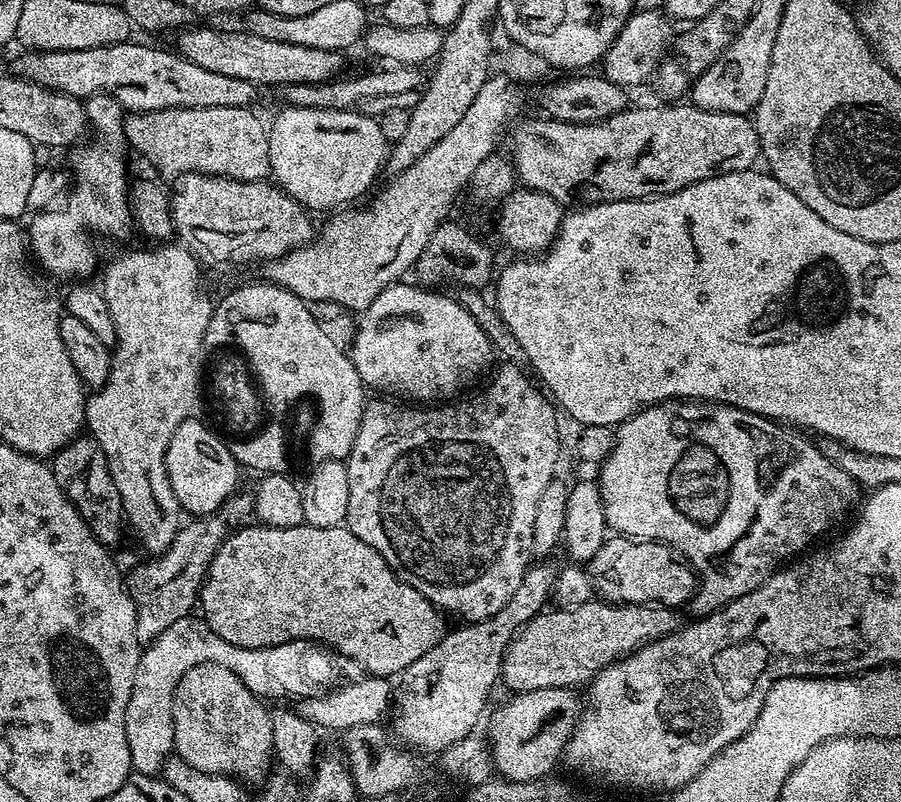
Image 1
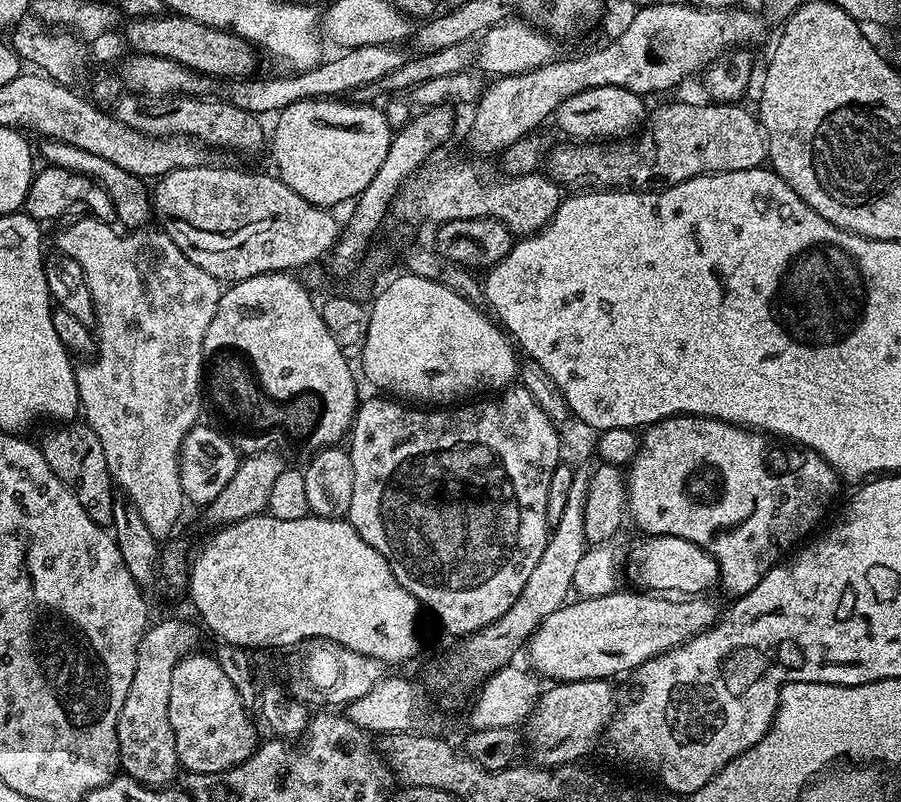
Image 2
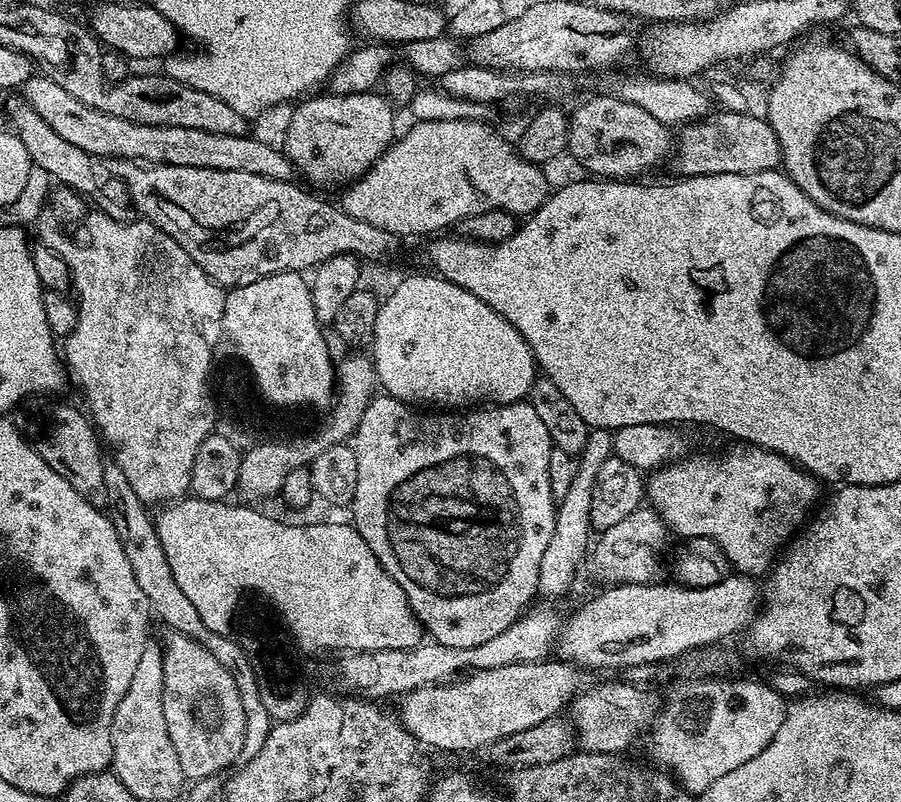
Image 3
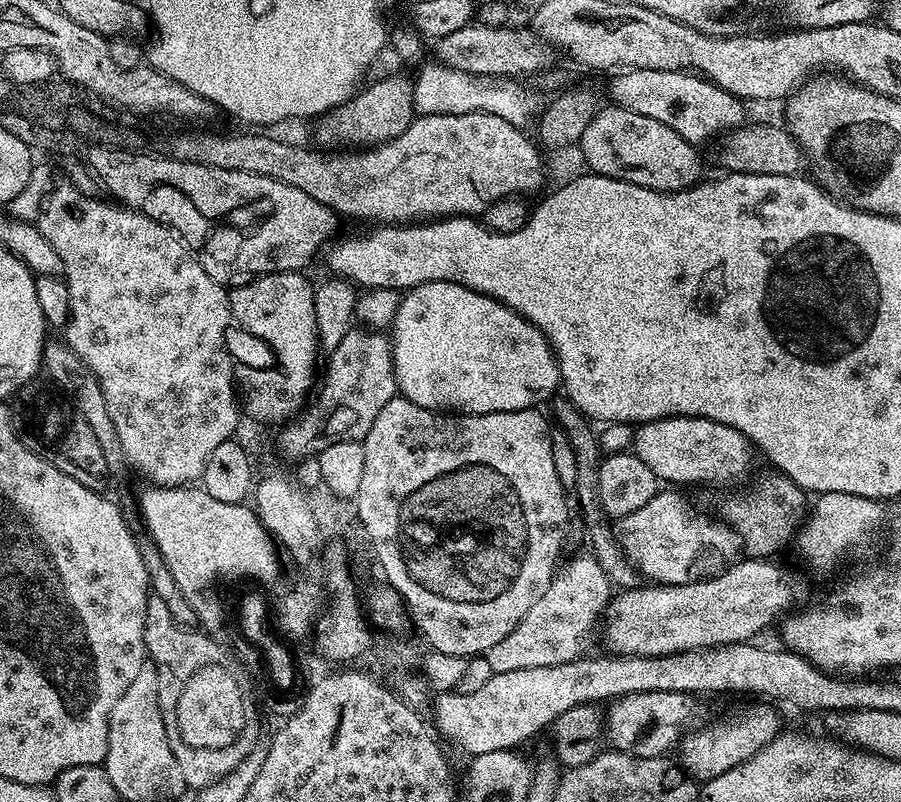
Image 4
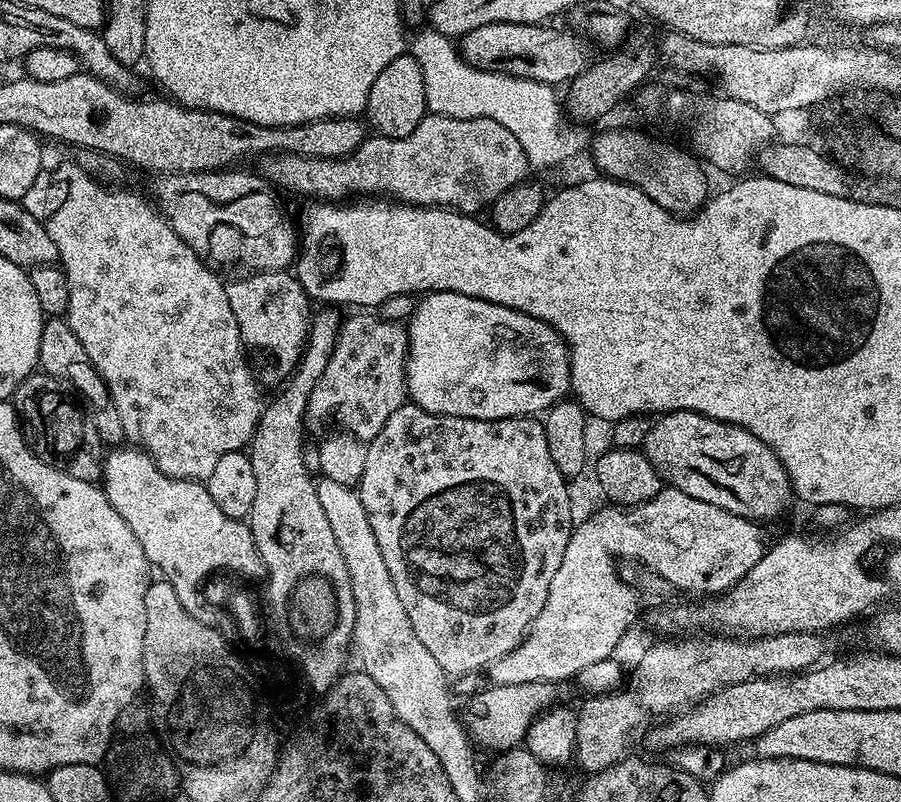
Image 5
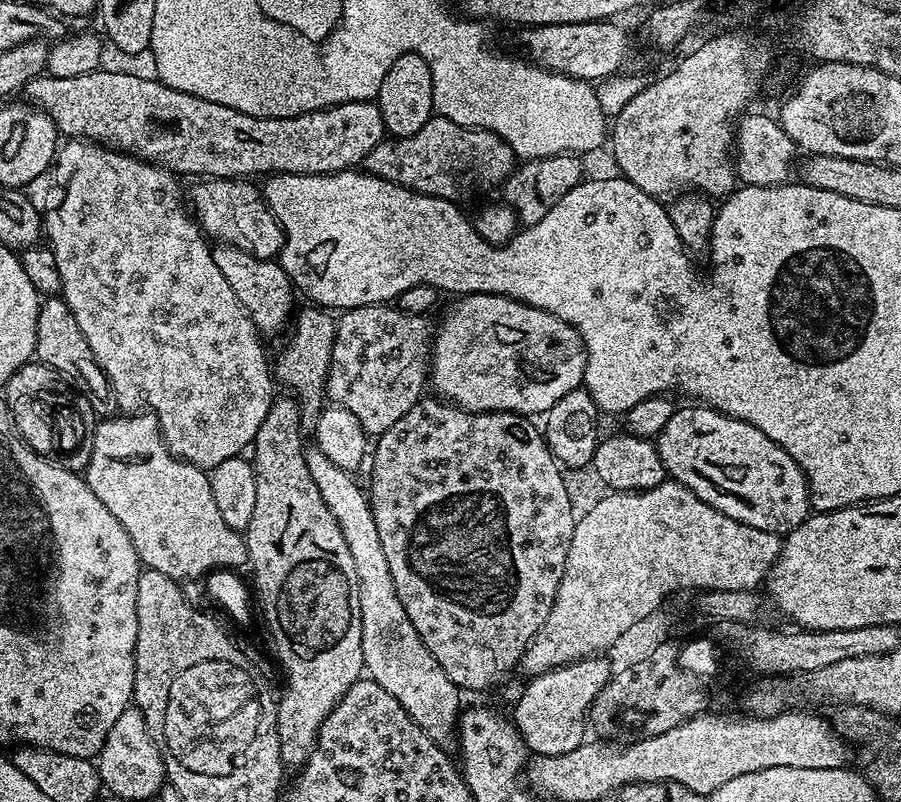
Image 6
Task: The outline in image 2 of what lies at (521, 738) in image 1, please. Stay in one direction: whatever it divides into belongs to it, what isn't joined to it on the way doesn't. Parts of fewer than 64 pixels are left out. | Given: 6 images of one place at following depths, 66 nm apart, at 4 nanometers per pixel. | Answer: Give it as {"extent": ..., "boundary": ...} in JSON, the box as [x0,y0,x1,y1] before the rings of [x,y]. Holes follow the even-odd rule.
{"extent":[526,680,614,766],"boundary":[[[569,680],[545,687],[532,707],[526,728],[536,739],[536,760],[540,766],[555,766],[579,761],[592,748],[596,735],[605,731],[614,715],[612,688],[608,680]]]}

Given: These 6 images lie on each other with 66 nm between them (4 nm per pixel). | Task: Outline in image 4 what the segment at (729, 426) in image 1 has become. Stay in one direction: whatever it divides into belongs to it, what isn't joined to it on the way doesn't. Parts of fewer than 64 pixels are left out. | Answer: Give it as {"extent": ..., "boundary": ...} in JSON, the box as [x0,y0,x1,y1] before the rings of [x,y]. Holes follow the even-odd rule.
{"extent":[723,474,806,558],"boundary":[[[779,474],[764,476],[749,492],[744,492],[741,496],[728,496],[724,500],[723,519],[732,525],[732,529],[738,533],[742,541],[742,548],[749,557],[752,558],[772,558],[784,547],[793,543],[794,537],[806,516],[806,504],[804,500],[806,494],[793,480]]]}

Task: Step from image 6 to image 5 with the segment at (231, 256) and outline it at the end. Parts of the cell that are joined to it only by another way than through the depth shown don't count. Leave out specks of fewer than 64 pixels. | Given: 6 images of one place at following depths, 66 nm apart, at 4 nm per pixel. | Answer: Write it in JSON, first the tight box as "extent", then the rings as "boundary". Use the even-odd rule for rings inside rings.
{"extent":[227,271,310,374],"boundary":[[[291,271],[256,272],[245,280],[227,285],[230,306],[236,315],[241,337],[256,348],[272,352],[284,374],[291,373],[300,362],[301,353],[308,341],[310,301],[304,287]]]}

